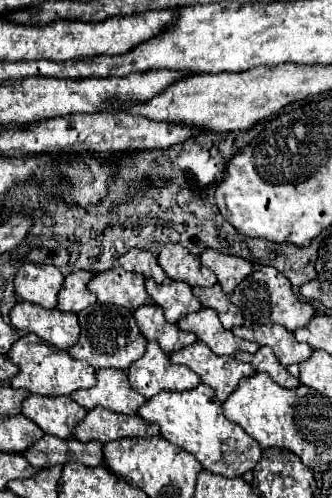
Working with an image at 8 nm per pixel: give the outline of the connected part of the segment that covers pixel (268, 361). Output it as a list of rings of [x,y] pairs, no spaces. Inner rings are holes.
[[[260,347],[256,353],[236,353],[234,357],[242,363],[250,363],[260,373],[268,373],[278,385],[282,385],[286,389],[296,389],[300,385],[300,381],[296,377],[292,377],[286,371],[286,367],[280,365],[276,355],[268,347]]]

